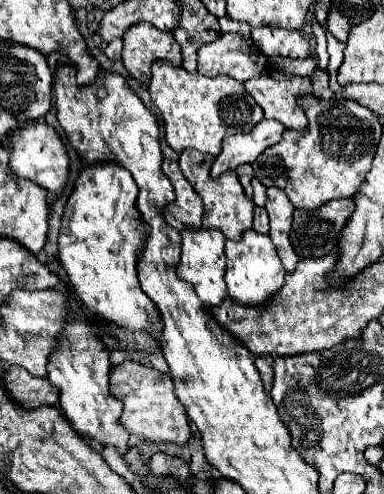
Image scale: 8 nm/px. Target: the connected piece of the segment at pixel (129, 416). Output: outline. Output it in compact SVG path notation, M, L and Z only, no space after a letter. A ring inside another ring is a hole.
M123 361L111 367L109 373L111 395L123 403L119 423L131 433L147 439L149 443L175 443L183 445L191 437L191 425L187 423L185 407L179 403L173 387L173 379L167 373L147 369L135 361Z

